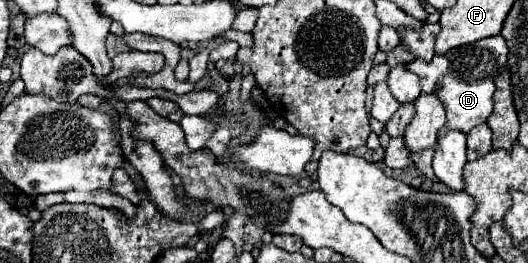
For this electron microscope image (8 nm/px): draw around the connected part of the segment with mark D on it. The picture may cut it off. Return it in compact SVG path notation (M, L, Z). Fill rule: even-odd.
M501 35L481 39L477 43L457 47L447 55L435 55L431 63L421 63L415 59L407 63L409 71L419 75L421 79L421 93L431 93L441 99L447 111L447 123L443 129L459 129L469 133L479 123L485 123L493 111L493 91L495 91L495 77L505 69L507 63L507 45Z

